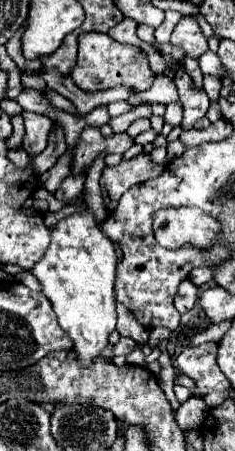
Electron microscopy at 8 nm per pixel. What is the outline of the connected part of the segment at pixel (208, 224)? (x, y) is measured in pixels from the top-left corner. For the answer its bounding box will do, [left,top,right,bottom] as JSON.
[153,207,219,249]

